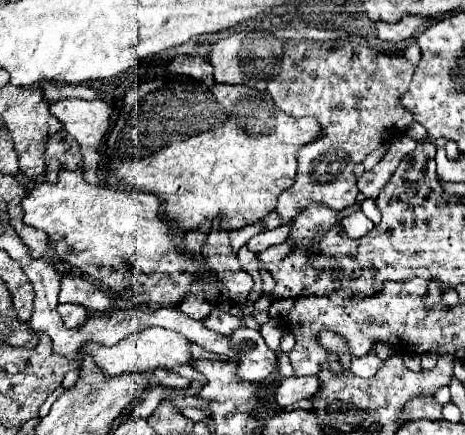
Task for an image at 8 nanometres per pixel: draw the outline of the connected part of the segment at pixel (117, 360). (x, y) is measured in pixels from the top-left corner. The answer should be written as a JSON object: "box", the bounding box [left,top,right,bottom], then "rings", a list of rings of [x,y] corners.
{"box":[82,327,194,375],"rings":[[[148,327],[146,331],[140,331],[140,333],[134,333],[126,339],[122,339],[120,343],[112,345],[112,347],[106,347],[106,345],[100,345],[100,343],[88,343],[82,351],[82,357],[84,355],[94,355],[94,361],[98,363],[100,369],[104,369],[108,375],[120,375],[120,373],[126,373],[126,371],[140,371],[140,373],[150,373],[158,367],[166,367],[174,373],[180,373],[182,367],[190,367],[190,363],[194,361],[192,355],[190,355],[190,343],[184,335],[180,333],[174,333],[174,331],[168,331],[168,329],[162,329],[162,327]]]}

